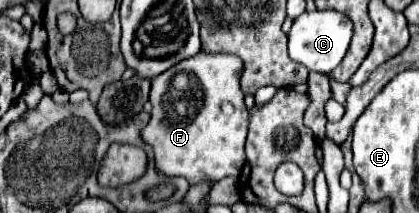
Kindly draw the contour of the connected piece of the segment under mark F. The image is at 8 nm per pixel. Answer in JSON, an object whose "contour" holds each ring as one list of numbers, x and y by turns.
{"contour":[[200,51,152,79,152,119,142,129,142,137,154,147,160,173,182,175,190,185,240,175,250,119,240,77,242,61,236,55]]}

